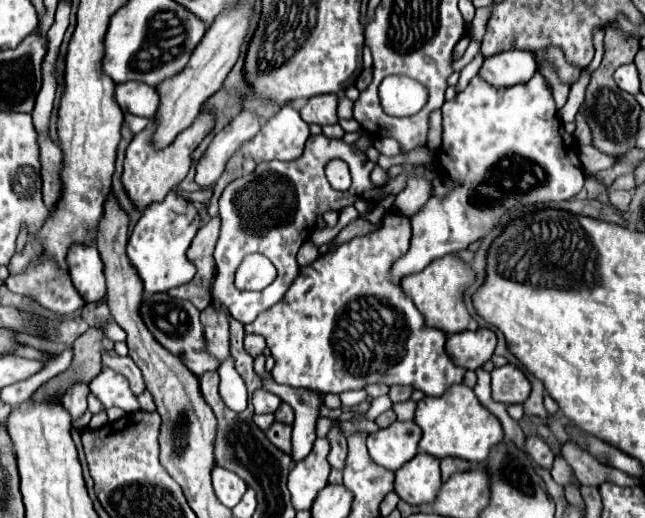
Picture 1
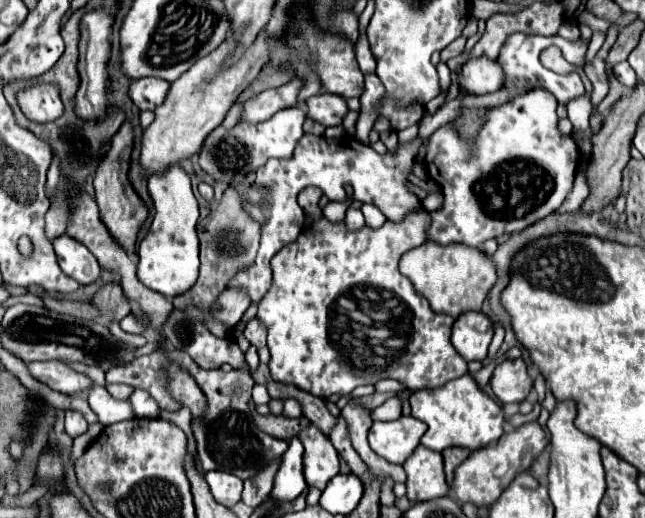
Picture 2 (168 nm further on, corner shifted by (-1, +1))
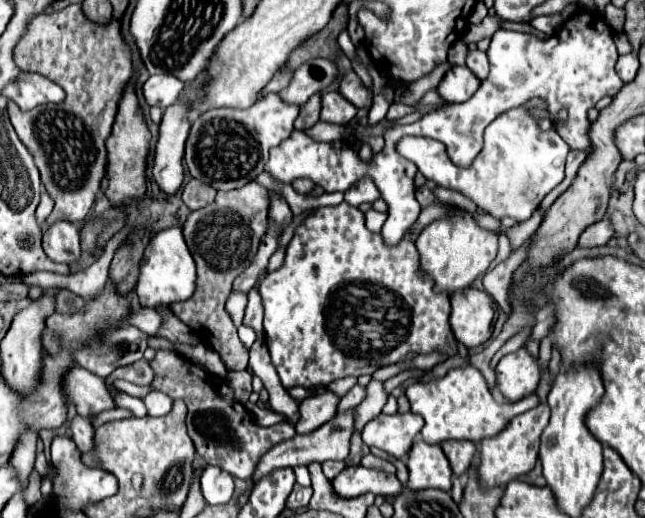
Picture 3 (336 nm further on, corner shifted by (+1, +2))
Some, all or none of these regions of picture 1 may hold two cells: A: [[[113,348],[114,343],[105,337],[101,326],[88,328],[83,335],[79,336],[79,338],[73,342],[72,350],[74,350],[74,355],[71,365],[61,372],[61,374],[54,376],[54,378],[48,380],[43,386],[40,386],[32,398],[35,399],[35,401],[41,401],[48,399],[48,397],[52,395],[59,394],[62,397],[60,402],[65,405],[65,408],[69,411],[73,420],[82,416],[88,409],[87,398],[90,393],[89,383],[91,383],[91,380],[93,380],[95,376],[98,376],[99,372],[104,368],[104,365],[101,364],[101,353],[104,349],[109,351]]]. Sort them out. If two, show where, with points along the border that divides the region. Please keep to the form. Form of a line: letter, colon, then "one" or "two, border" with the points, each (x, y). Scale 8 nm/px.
A: two, border (88, 383), (85, 380), (76, 380), (59, 394)

